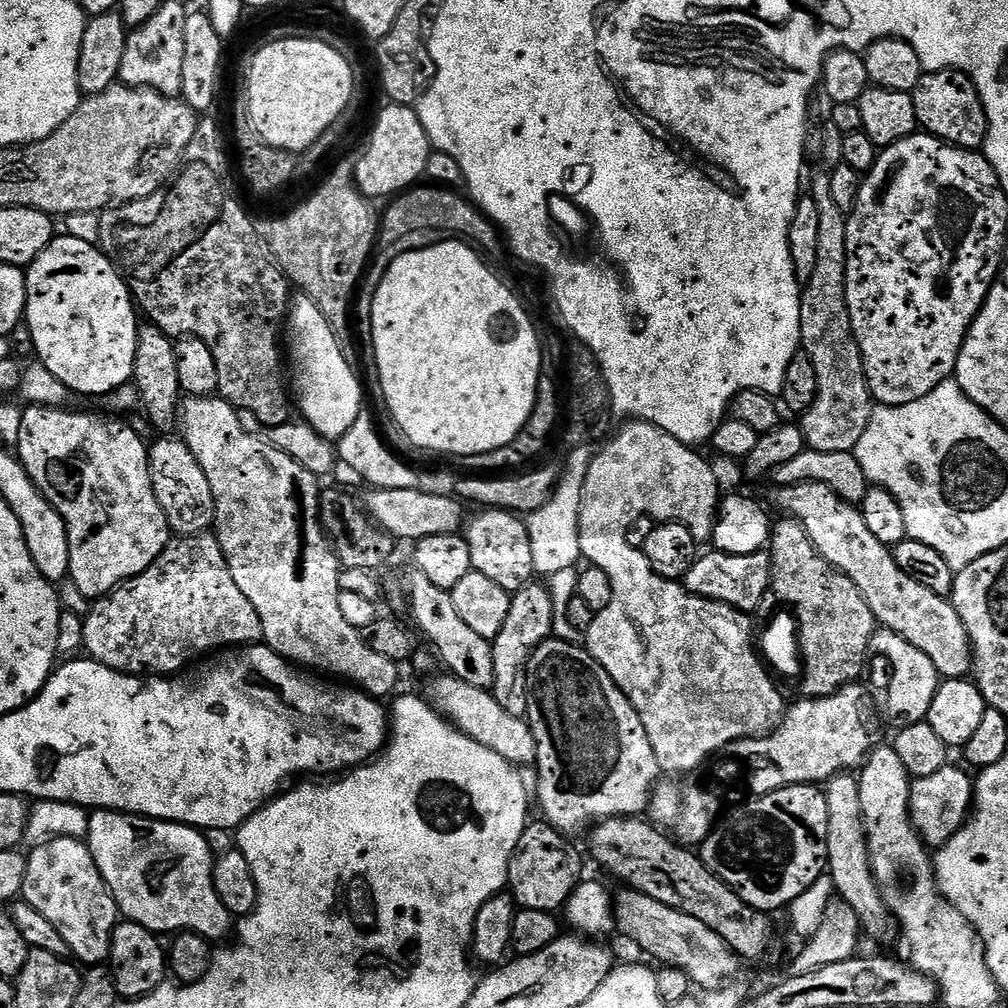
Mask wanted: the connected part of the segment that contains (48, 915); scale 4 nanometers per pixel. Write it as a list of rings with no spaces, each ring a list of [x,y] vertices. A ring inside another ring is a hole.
[[[54,838],[31,849],[27,858],[23,903],[34,906],[46,922],[53,924],[54,930],[62,934],[69,953],[81,965],[103,965],[112,955],[112,932],[118,923],[118,909],[87,843],[74,838]]]

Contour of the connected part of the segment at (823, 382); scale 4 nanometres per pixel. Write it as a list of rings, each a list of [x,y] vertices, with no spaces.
[[[853,359],[853,372],[824,372],[818,378],[818,394],[814,406],[799,417],[798,423],[804,443],[826,454],[839,452],[855,453],[858,438],[866,430],[866,422],[870,422],[870,414],[874,407],[872,393],[868,391],[868,379],[864,376],[864,362]]]

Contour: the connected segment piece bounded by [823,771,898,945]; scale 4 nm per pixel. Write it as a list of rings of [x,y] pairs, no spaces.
[[[851,771],[831,776],[823,785],[826,798],[826,818],[828,819],[828,866],[827,875],[832,875],[832,884],[841,892],[843,903],[854,910],[860,919],[860,927],[869,932],[880,944],[895,945],[898,940],[898,925],[892,911],[886,906],[882,894],[876,885],[876,879],[870,866],[868,853],[868,835],[862,814],[860,781]]]

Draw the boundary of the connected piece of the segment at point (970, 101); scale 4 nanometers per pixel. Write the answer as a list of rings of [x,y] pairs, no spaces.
[[[953,68],[925,72],[911,93],[917,125],[927,135],[936,136],[956,148],[983,149],[988,138],[988,119],[982,98],[969,76]]]

